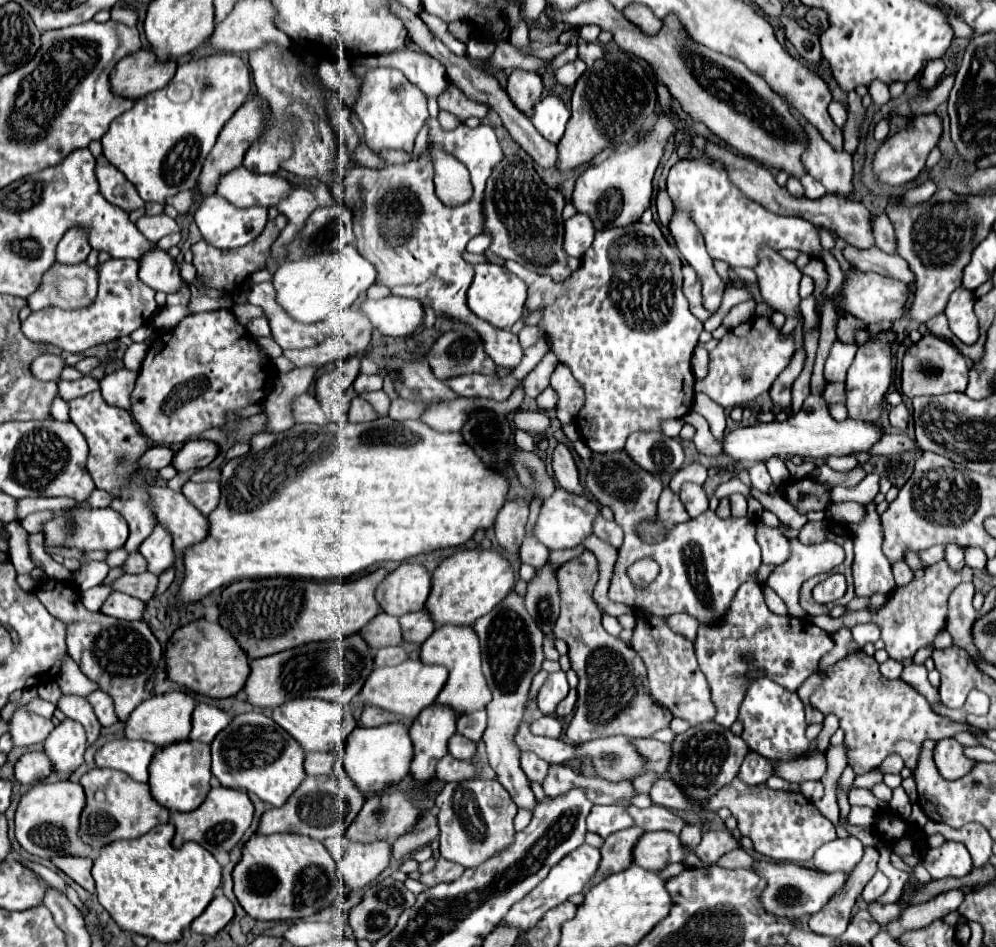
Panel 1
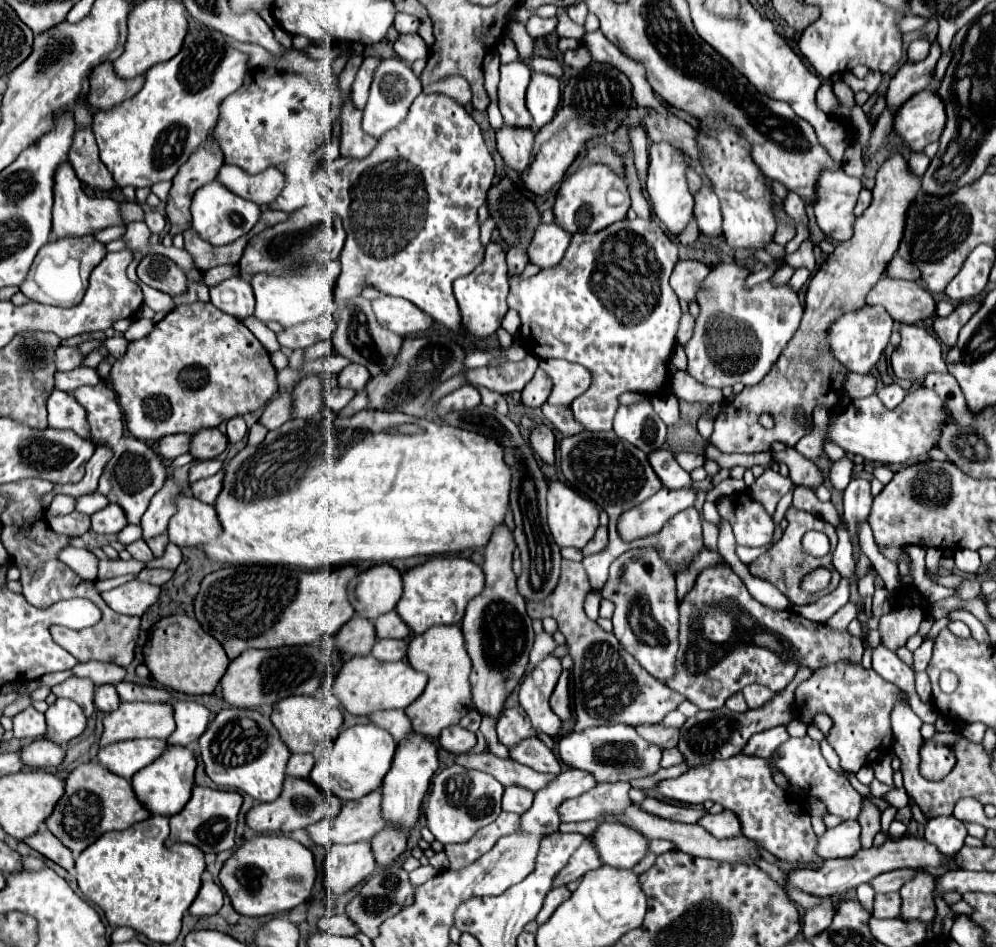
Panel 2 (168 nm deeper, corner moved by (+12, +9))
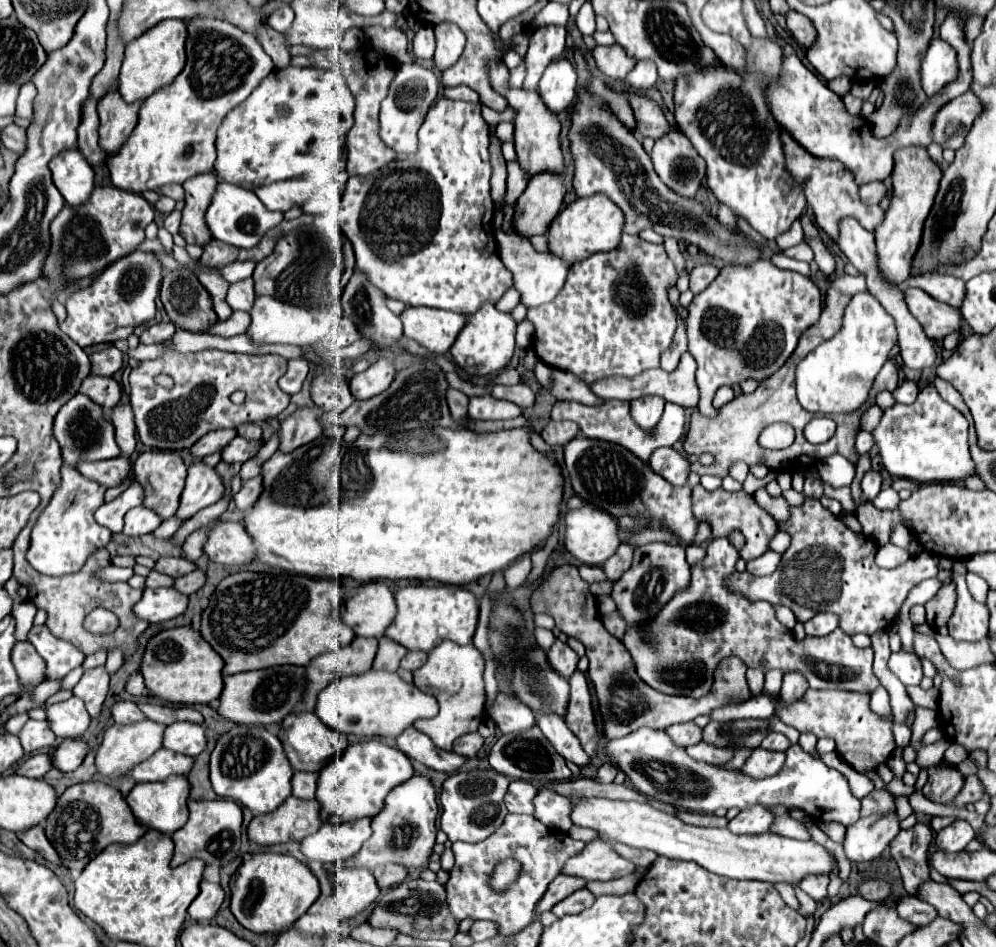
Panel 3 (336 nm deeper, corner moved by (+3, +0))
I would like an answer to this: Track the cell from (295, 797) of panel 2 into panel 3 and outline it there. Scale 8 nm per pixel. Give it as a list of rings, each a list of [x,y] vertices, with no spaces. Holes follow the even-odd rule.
[[[290,796],[280,810],[272,814],[254,816],[248,824],[250,842],[260,846],[272,846],[290,840],[304,840],[322,826],[320,804],[316,800],[300,800]]]

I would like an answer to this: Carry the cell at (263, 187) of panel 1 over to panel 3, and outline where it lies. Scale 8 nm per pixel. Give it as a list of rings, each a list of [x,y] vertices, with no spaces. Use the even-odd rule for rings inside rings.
[[[284,180],[274,182],[272,186],[256,188],[254,194],[264,202],[268,210],[286,212],[294,206],[302,206],[302,202],[310,196],[310,188],[304,180]]]

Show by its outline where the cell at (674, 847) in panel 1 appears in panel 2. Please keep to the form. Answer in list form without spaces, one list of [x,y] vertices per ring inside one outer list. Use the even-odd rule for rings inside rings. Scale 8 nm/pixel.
[[[605,821],[591,835],[601,863],[615,869],[633,869],[647,855],[647,839],[627,825]]]

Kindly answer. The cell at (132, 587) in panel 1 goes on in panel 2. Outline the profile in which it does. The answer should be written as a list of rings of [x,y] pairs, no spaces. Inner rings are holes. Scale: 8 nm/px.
[[[143,569],[137,579],[151,583],[151,585],[165,585],[173,577],[173,573],[175,571],[171,571],[171,569]]]

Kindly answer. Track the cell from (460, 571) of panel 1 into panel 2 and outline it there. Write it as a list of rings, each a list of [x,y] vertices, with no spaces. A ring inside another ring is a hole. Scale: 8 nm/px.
[[[431,557],[427,563],[417,565],[403,573],[403,595],[401,595],[395,611],[403,619],[403,623],[407,627],[411,627],[413,635],[425,633],[431,625],[459,625],[465,615],[467,603],[483,591],[483,585],[485,585],[483,571],[473,561],[463,559],[463,557]]]

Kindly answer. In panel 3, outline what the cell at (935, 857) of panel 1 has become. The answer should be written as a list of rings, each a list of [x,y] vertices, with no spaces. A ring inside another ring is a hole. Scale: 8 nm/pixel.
[[[956,820],[948,828],[936,834],[936,846],[946,854],[958,854],[966,848],[966,844],[976,836],[972,826],[966,820]]]

